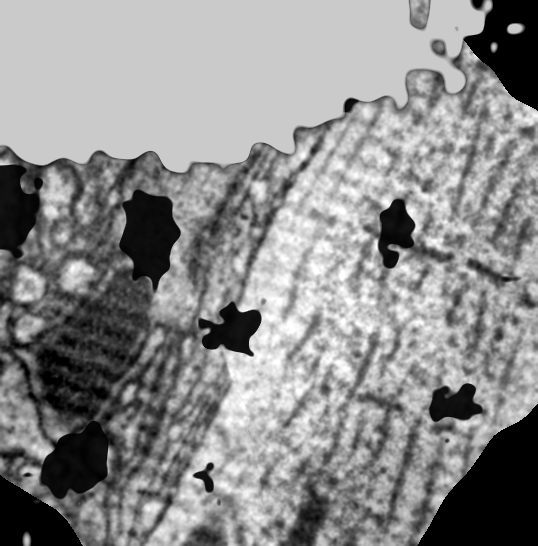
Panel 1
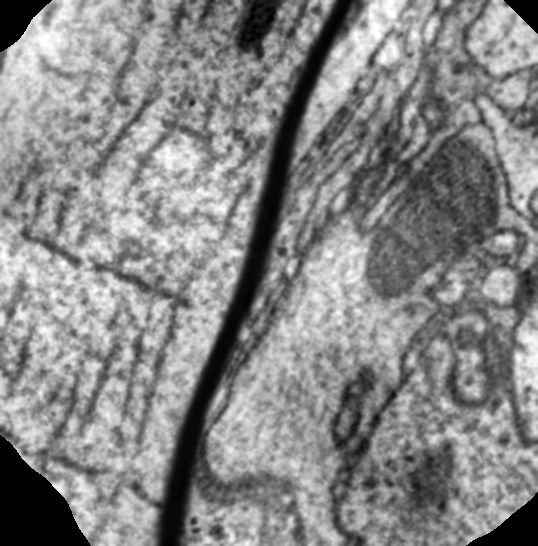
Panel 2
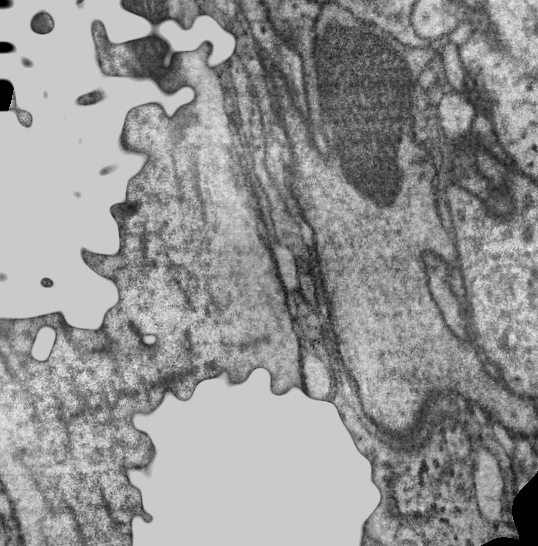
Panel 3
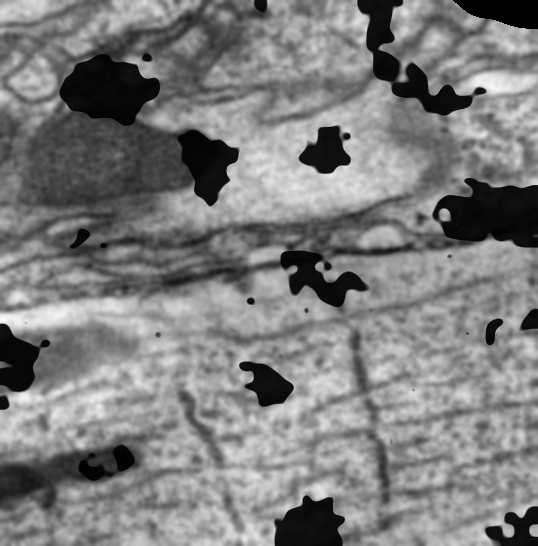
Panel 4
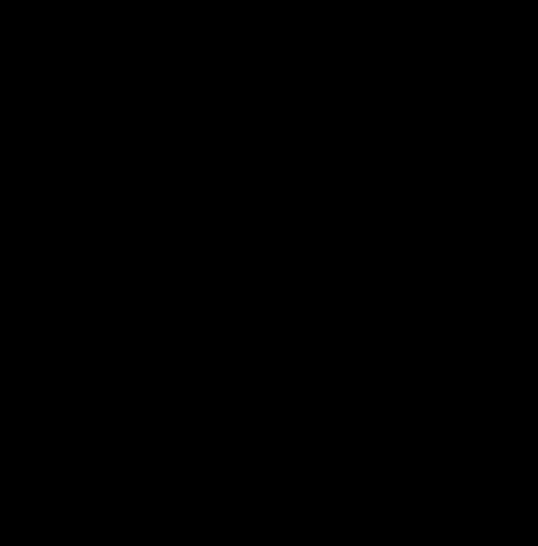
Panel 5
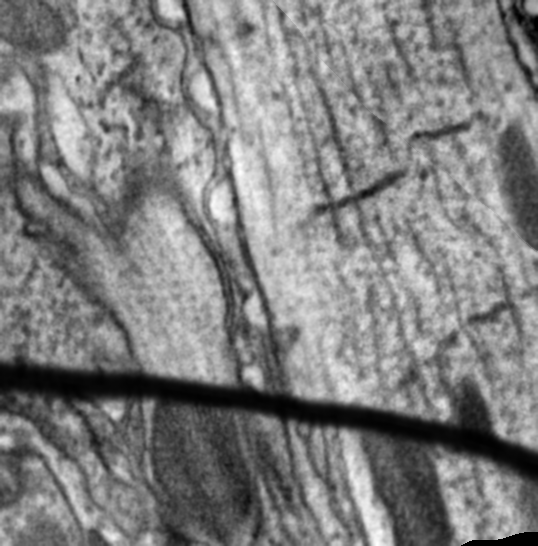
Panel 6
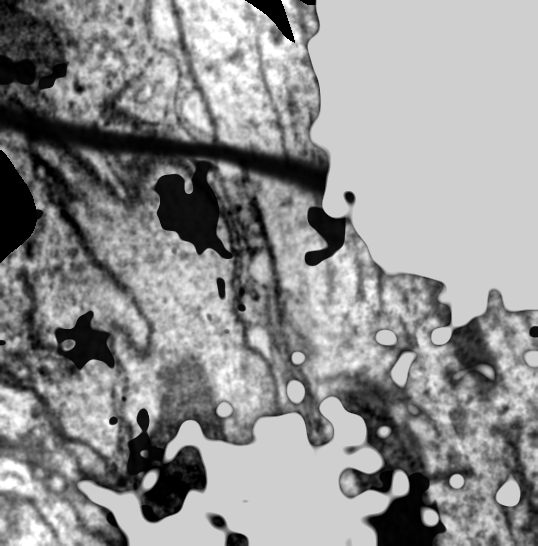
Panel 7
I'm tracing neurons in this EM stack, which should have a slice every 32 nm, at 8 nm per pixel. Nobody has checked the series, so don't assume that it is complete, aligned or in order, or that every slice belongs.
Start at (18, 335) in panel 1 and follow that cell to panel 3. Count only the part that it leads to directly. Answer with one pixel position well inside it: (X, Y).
(426, 79)

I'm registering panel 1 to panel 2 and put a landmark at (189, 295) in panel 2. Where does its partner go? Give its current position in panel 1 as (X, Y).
(363, 236)

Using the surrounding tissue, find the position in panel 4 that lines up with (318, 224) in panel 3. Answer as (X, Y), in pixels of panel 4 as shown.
(226, 218)

